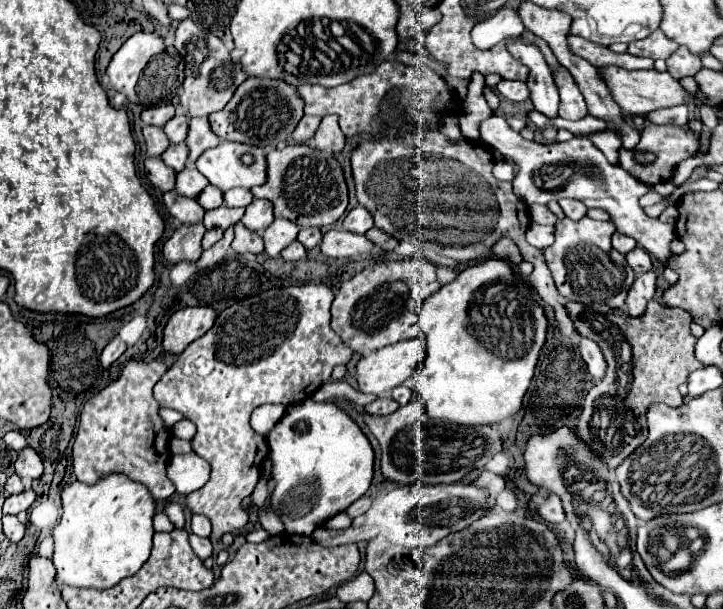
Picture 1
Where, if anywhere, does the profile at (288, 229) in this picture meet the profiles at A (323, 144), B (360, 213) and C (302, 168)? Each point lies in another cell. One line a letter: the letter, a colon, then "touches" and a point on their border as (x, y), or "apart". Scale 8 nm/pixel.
A: apart
B: apart
C: touches (289, 220)

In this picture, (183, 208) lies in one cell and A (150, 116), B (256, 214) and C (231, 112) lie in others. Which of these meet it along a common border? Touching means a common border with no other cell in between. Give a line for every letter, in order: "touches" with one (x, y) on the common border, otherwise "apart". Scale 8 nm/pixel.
A: apart
B: apart
C: apart

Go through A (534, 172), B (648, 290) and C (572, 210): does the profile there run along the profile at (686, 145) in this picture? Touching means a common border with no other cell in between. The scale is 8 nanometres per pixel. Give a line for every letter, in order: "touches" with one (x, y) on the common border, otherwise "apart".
A: touches (634, 176)
B: apart
C: apart

